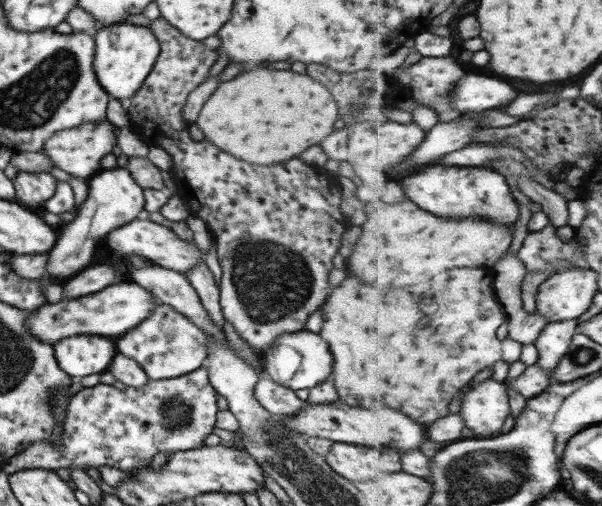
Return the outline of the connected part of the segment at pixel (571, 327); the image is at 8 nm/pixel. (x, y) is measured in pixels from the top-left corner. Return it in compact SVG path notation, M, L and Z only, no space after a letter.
M563 320L549 322L537 338L535 343L539 351L537 364L547 370L553 383L556 383L556 369L567 355L577 333L579 333L579 320Z

